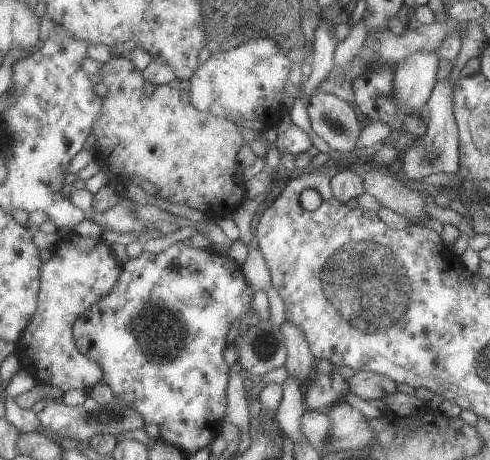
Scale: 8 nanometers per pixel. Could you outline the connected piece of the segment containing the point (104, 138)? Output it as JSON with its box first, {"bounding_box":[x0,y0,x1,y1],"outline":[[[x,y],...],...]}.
{"bounding_box":[94,56,251,219],"outline":[[[123,56],[118,58],[113,58],[107,65],[104,65],[103,69],[101,69],[102,82],[109,89],[107,94],[103,97],[105,99],[105,109],[103,109],[103,115],[98,118],[98,123],[95,123],[95,131],[94,135],[97,136],[96,145],[94,147],[96,152],[96,158],[101,159],[101,164],[103,166],[109,167],[109,165],[113,165],[113,157],[121,157],[121,165],[123,167],[127,167],[127,181],[137,180],[131,179],[129,175],[134,177],[141,177],[142,179],[146,179],[150,181],[155,187],[157,187],[157,193],[155,195],[159,197],[159,199],[164,199],[165,201],[170,201],[171,208],[177,206],[178,204],[187,204],[191,207],[195,207],[197,209],[201,209],[201,211],[205,211],[209,213],[209,216],[212,219],[218,218],[230,218],[243,203],[245,203],[245,199],[247,199],[247,190],[248,190],[248,180],[251,171],[243,166],[243,163],[239,161],[239,153],[243,149],[243,145],[247,143],[247,139],[243,137],[242,127],[239,124],[236,124],[234,121],[230,119],[225,119],[219,117],[217,115],[213,115],[212,113],[205,113],[201,111],[198,107],[195,107],[193,101],[191,101],[191,93],[190,84],[186,83],[184,80],[175,79],[171,81],[171,83],[167,83],[165,85],[158,86],[158,89],[152,96],[145,92],[145,75],[143,75],[143,71],[133,63],[130,59],[125,59]]]}

